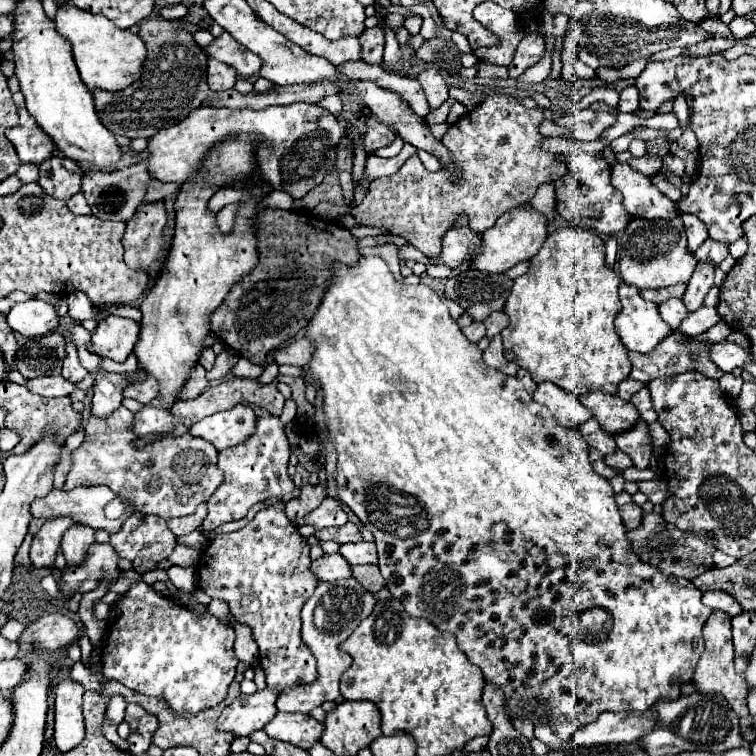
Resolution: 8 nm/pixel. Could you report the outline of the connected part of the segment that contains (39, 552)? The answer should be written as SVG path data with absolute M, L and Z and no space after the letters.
M50 517L34 535L30 547L30 563L34 569L56 569L56 555L60 549L60 539L66 529L70 529L76 521L72 517Z

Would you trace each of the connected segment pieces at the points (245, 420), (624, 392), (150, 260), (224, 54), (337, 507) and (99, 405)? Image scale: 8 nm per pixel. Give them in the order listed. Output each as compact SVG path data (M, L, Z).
M238 403L228 411L218 411L202 421L194 423L188 433L194 437L202 437L210 441L218 451L242 443L248 435L252 435L256 425L256 413L250 405Z
M624 379L620 385L618 385L618 397L628 401L636 391L640 391L644 387L644 383L640 381L632 381L632 379Z
M162 203L144 205L134 213L126 223L124 243L124 261L132 269L144 269L152 273L152 267L162 265L160 257L164 255L162 229L166 225L166 211Z
M224 31L220 37L214 39L214 43L206 49L206 53L230 67L234 67L238 71L240 77L254 77L260 73L262 67L262 59L248 51L244 45L240 45L236 39L232 39L232 35L228 35L228 31Z
M326 497L320 507L316 507L314 511L310 511L304 517L304 523L312 525L318 531L326 529L326 527L340 527L346 521L348 521L348 517L346 517L340 501L336 501L334 497Z
M98 373L94 381L94 397L92 397L92 415L108 417L122 405L122 389L128 383L122 375L116 373Z

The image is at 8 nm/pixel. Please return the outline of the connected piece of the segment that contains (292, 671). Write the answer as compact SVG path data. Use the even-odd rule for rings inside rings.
M279 502L267 509L260 510L256 517L246 527L234 533L222 533L208 541L208 547L200 555L200 575L198 575L198 589L202 589L212 599L226 601L230 613L238 623L244 623L252 629L254 641L258 643L260 665L266 673L266 685L274 691L282 693L290 687L300 687L316 681L316 659L300 639L300 611L308 597L314 593L318 585L316 575L310 571L310 545L298 533L296 525L291 523L284 506Z

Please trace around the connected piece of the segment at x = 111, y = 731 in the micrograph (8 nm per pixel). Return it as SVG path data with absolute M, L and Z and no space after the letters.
M104 719L104 725L102 725L102 733L104 733L104 737L106 737L108 741L112 741L116 747L120 747L122 751L128 751L128 743L126 743L124 739L120 739L120 737L118 737L116 727L114 727L114 725L108 725L108 723L106 723L106 719Z

